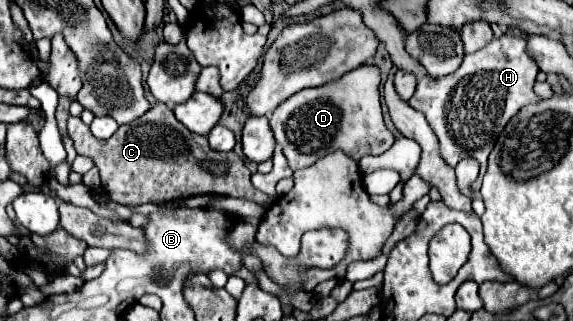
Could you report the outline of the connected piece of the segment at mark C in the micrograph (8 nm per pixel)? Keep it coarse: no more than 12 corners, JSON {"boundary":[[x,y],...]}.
{"boundary":[[165,104],[97,140],[67,132],[117,204],[247,198],[235,152],[217,152]]}

